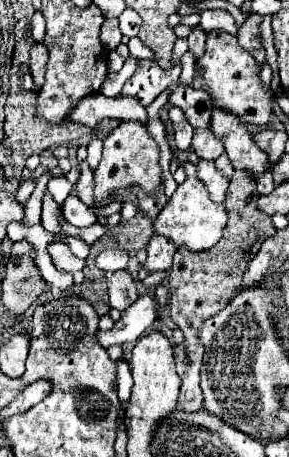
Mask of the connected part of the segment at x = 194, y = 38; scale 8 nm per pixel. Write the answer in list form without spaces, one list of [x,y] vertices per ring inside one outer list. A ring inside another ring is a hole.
[[[193,30],[189,36],[187,36],[187,42],[189,42],[189,52],[193,52],[195,60],[199,60],[203,54],[205,54],[205,40],[207,40],[207,34],[203,30]]]

